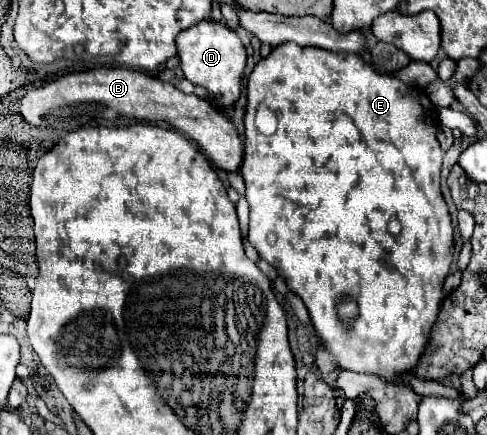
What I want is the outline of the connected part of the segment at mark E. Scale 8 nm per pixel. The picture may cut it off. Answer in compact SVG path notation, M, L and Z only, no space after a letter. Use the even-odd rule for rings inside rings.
M285 42L285 44L277 46L277 48L273 48L273 52L271 52L267 58L263 58L263 60L255 66L255 70L251 72L251 76L249 76L249 86L247 86L247 88L249 88L249 92L247 92L247 98L249 98L249 100L247 100L247 112L245 112L245 160L243 160L243 166L241 166L241 174L243 174L245 186L247 186L247 194L245 194L245 196L247 196L247 202L249 202L249 242L251 242L251 246L257 250L257 254L259 254L263 260L267 260L275 270L279 270L281 278L287 282L287 286L291 288L291 292L295 292L295 294L303 300L303 304L307 306L311 324L313 324L313 328L315 328L315 336L317 336L319 346L321 346L321 348L317 350L317 354L315 354L315 364L317 364L317 368L319 368L323 374L329 374L329 372L333 372L333 368L339 368L339 370L353 370L353 372L361 372L361 374L375 374L375 376L379 376L379 378L385 380L385 382L395 382L395 380L399 380L401 376L405 376L405 374L409 374L409 372L413 372L413 370L417 368L417 362L419 362L421 354L425 352L425 346L427 346L427 342L429 342L429 332L431 332L431 328L433 328L433 324L435 324L435 320L437 320L441 302L443 302L443 298L445 298L445 294L443 294L443 282L445 282L445 278L447 278L447 274L449 274L449 270L451 270L451 264L453 264L453 260L455 260L455 252L453 252L453 246L455 246L455 242L453 242L453 224L451 224L449 208L447 208L447 204L445 204L445 200L443 200L443 196L441 196L441 186L439 186L439 172L441 172L443 150L439 148L439 142L437 142L437 138L435 138L437 108L429 102L429 98L425 96L423 90L411 88L411 86L407 86L407 90L405 90L405 84L403 84L401 80L397 80L397 78L393 78L393 76L379 74L371 64L363 62L357 54L329 52L329 50L323 50L323 48L301 48L301 46L297 46L295 42ZM259 104L265 104L269 110L273 110L273 112L277 114L279 128L277 128L277 132L275 132L273 136L263 136L263 134L255 128L255 112L257 112ZM391 218L397 218L397 220L403 224L403 230L401 230L399 236L391 236L391 234L387 232L387 222L389 222ZM347 302L355 302L355 306L357 306L353 316L345 316L345 314L341 312L341 306L345 306Z

